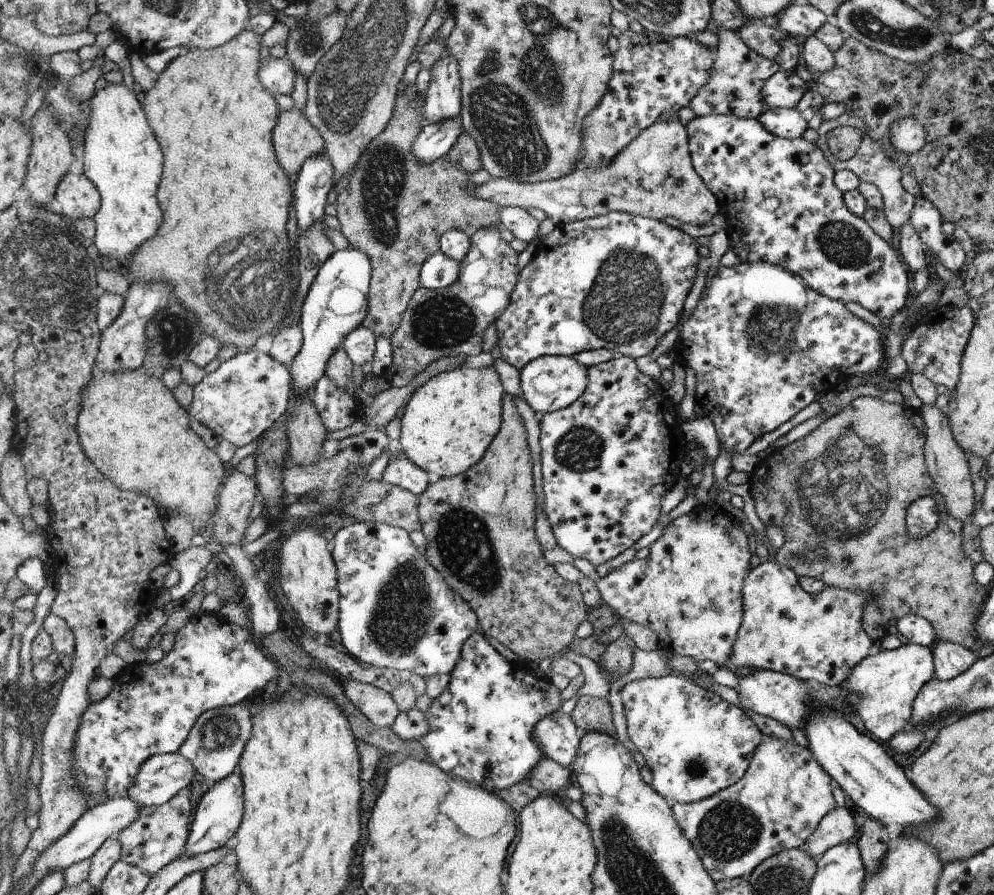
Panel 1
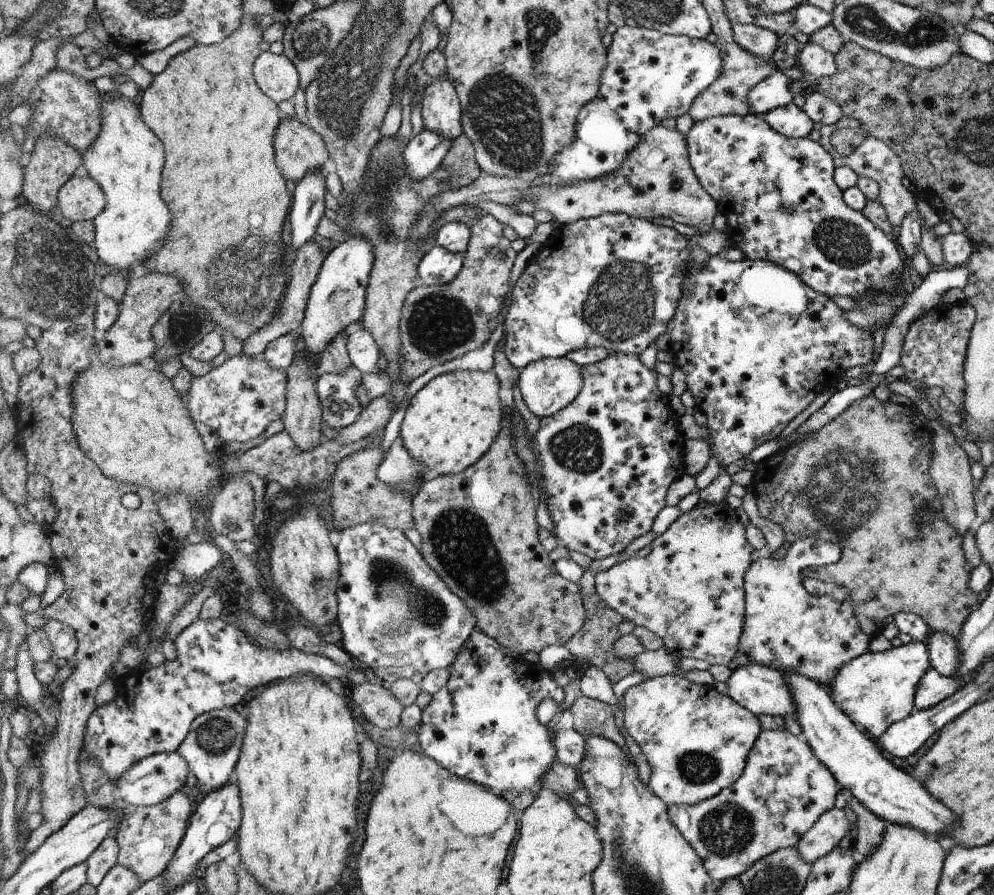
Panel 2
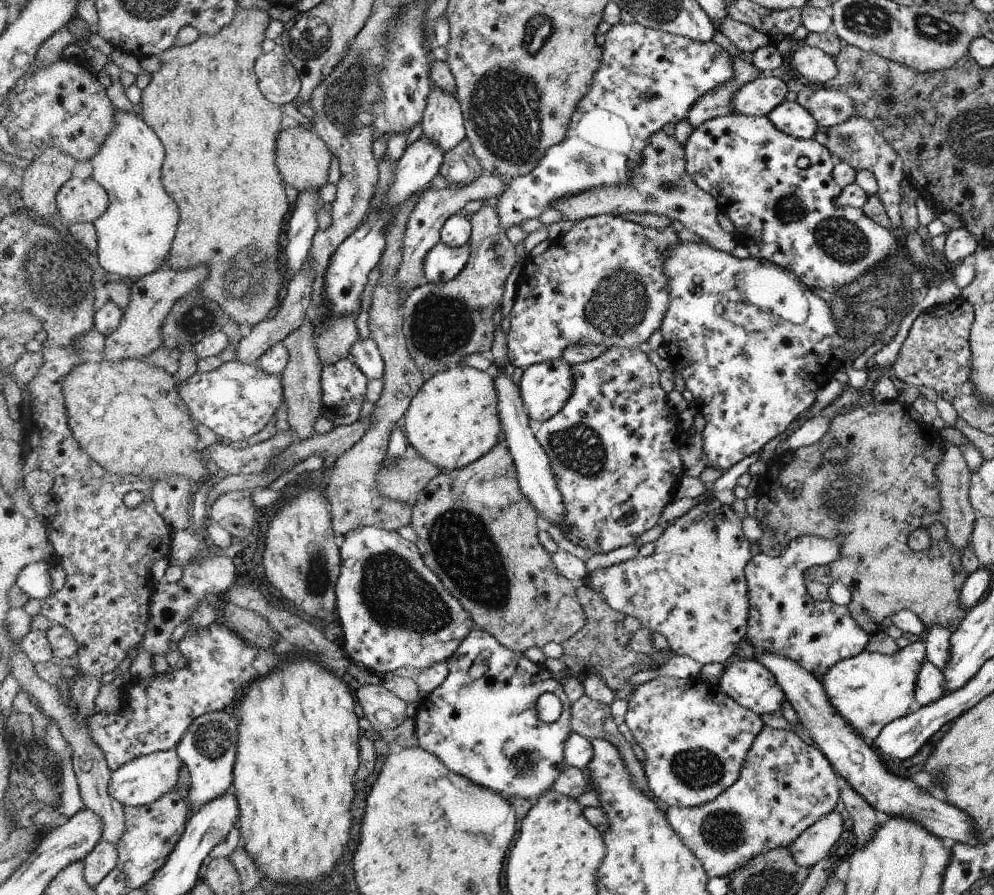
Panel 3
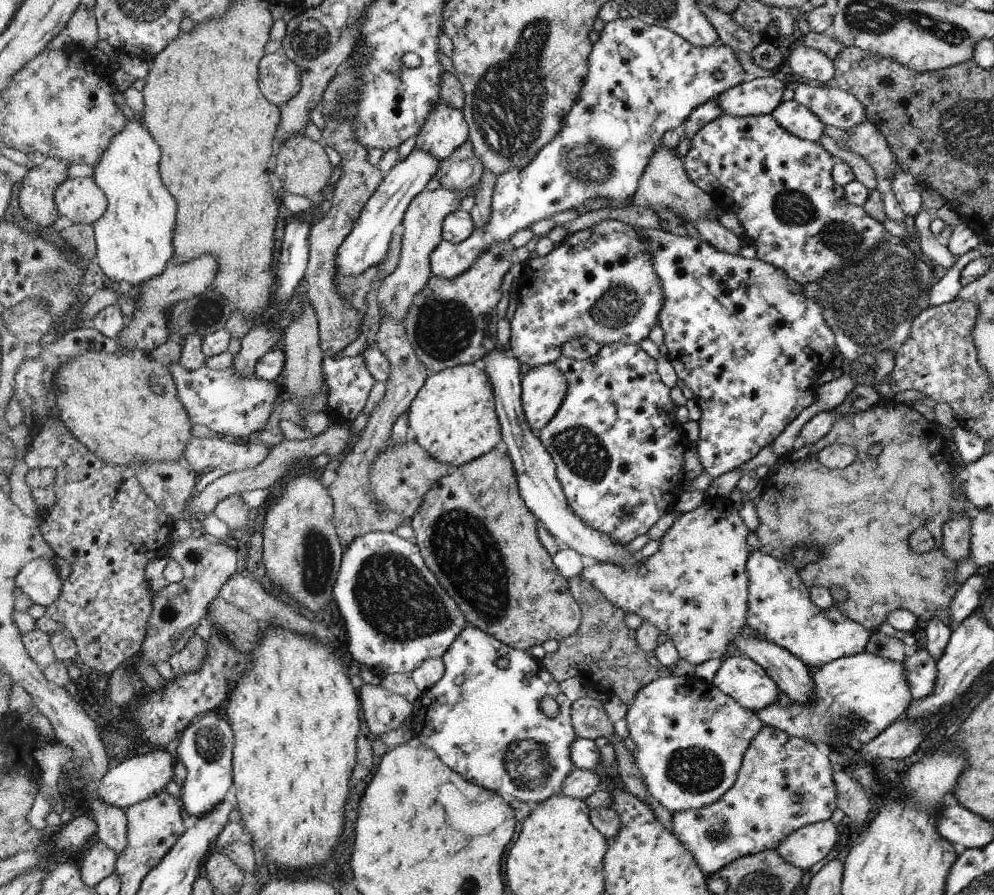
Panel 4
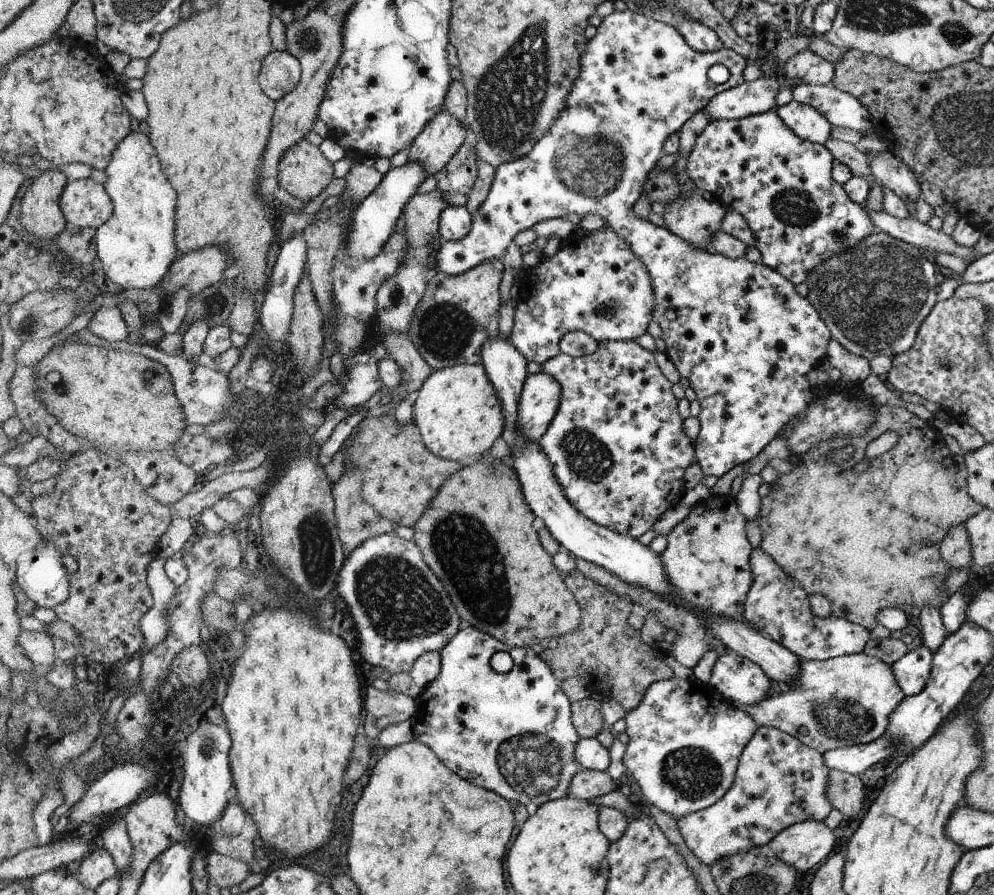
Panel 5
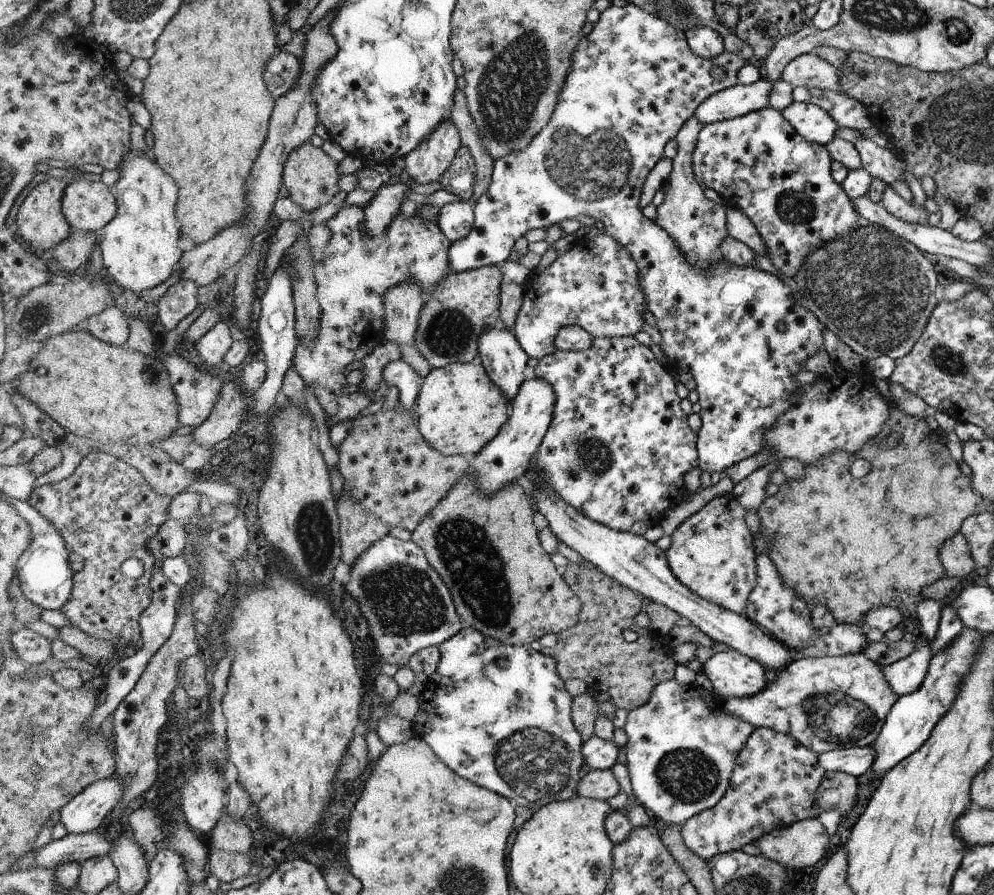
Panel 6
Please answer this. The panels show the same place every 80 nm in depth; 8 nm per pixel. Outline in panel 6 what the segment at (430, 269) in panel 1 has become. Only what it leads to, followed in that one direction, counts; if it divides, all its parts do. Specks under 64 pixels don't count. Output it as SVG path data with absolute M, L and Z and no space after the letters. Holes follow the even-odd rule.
M629 3L624 7L612 6L608 7L604 12L601 12L600 18L596 24L589 28L587 35L582 38L581 44L578 45L576 54L573 54L572 64L562 90L560 91L554 112L552 113L550 122L533 138L533 141L522 150L511 152L509 155L498 159L493 168L492 184L489 189L480 195L475 202L475 221L474 230L465 237L464 240L454 241L448 252L449 266L452 267L452 272L463 272L474 269L479 269L488 265L500 265L505 262L510 256L510 251L514 242L524 236L528 230L532 228L549 228L553 224L565 221L566 219L574 219L580 214L584 216L592 216L595 220L600 220L605 226L605 230L609 235L613 235L615 239L632 255L637 262L638 270L641 274L641 286L644 287L645 297L649 299L647 308L652 312L658 326L658 330L662 335L661 349L665 354L669 364L679 373L688 372L692 374L694 382L696 382L696 390L698 392L699 402L702 409L699 412L702 420L702 426L698 433L698 454L699 467L702 472L722 472L726 468L754 456L762 452L767 446L765 441L765 434L777 425L778 417L781 417L790 407L794 406L797 400L797 394L803 388L803 384L796 380L794 376L802 370L804 360L812 358L816 352L822 350L823 336L825 325L820 319L806 308L804 303L798 302L798 296L792 291L784 281L777 275L770 272L763 271L751 266L738 266L737 264L729 263L726 260L718 261L717 265L710 265L709 269L695 267L689 263L682 251L678 248L677 242L656 222L648 219L642 212L640 212L640 194L642 194L642 186L646 176L658 160L664 154L664 147L672 138L676 138L677 134L681 132L686 121L696 114L702 102L708 100L713 94L721 90L733 87L736 85L736 75L738 70L749 62L745 58L740 58L737 54L728 52L712 58L702 58L698 56L690 47L688 39L685 37L685 32L680 29L675 29L666 19L661 19L659 16L651 15L642 7ZM713 66L720 66L726 72L726 78L721 82L714 80L710 76L710 70ZM780 322L784 323L784 330L778 328Z

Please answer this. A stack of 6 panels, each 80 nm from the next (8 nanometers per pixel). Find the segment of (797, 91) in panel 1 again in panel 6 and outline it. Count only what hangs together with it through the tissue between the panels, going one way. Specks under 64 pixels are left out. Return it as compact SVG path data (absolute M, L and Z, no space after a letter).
M760 78L749 85L734 85L721 90L702 102L694 117L703 126L716 121L733 119L769 106L772 81Z

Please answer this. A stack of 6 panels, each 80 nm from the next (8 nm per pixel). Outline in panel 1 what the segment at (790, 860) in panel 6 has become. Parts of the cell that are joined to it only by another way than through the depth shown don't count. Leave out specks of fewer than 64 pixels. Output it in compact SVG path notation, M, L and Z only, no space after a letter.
M838 807L831 810L828 816L820 822L818 830L814 832L802 848L811 857L818 858L829 848L848 842L856 834L859 826L859 821L851 811L846 807Z

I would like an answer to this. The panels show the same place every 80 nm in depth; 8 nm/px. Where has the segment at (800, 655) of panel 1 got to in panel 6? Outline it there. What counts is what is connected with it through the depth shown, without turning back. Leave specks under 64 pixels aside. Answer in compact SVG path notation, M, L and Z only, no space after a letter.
M756 553L756 562L757 584L750 594L745 615L766 634L804 657L840 657L859 653L868 645L866 629L860 625L835 622L831 627L815 627L808 603L797 591L785 585L773 559L766 553Z

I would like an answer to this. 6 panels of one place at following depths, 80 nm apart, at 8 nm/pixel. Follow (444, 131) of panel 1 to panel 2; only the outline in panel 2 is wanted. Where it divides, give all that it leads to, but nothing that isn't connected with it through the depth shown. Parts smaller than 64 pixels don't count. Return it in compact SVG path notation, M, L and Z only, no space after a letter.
M426 128L410 138L404 152L410 177L420 180L440 167L453 146L453 140Z

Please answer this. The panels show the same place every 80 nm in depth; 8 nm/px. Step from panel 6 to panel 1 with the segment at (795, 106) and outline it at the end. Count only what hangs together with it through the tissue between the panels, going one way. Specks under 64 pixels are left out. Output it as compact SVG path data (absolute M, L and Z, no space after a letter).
M777 108L766 111L766 114L757 118L772 134L783 139L795 139L802 137L808 128L808 122L795 108Z

